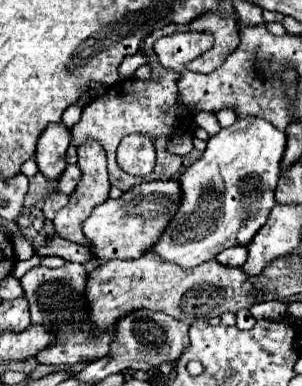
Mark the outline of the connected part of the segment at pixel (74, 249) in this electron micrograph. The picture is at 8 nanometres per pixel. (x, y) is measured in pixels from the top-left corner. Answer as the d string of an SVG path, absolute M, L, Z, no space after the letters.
M52 235L48 243L40 245L38 249L34 247L34 251L42 257L50 257L50 255L56 255L56 257L62 257L64 261L76 261L76 263L82 263L84 267L88 269L94 269L98 263L94 259L94 255L88 251L88 247L84 245L78 245L78 243L72 243L60 235Z

